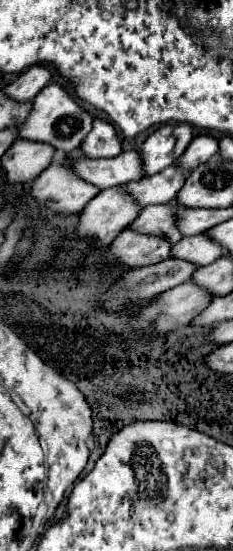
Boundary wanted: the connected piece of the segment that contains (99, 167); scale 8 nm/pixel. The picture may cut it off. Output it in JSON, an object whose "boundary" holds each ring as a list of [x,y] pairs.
{"boundary":[[[125,151],[113,159],[71,159],[65,157],[67,167],[77,171],[83,181],[99,189],[119,187],[143,177],[143,163],[137,151]]]}

